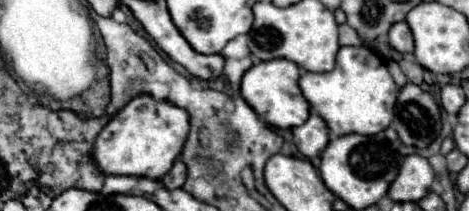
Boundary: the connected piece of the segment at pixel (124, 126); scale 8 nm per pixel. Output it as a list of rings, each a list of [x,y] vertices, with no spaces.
[[[139,94],[131,98],[129,104],[115,118],[111,118],[111,122],[99,132],[97,142],[95,142],[97,146],[93,152],[93,160],[105,174],[147,176],[147,178],[161,180],[169,172],[169,166],[173,166],[175,158],[181,154],[187,134],[189,134],[189,112],[181,110],[179,106],[167,100],[155,100],[151,94]]]

